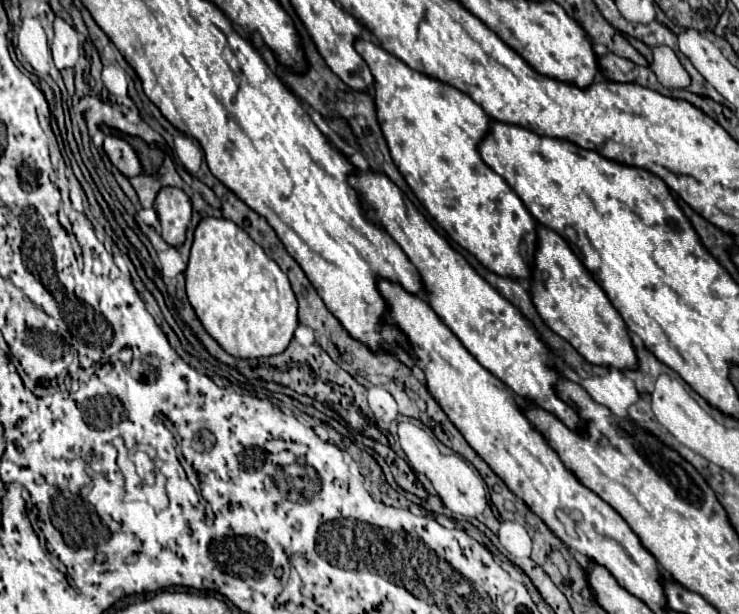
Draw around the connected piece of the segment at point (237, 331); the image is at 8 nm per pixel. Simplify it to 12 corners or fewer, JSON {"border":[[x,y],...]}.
{"border":[[202,219],[186,293],[232,357],[282,353],[288,277],[230,219]]}

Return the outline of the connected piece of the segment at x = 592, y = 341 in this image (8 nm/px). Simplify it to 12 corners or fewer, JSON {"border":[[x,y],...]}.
{"border":[[538,225],[532,301],[588,363],[638,367],[626,323]]}

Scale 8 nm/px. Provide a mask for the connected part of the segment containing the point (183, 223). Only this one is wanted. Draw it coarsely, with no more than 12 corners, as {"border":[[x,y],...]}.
{"border":[[162,187],[154,209],[162,239],[172,247],[186,241],[192,217],[188,195]]}

